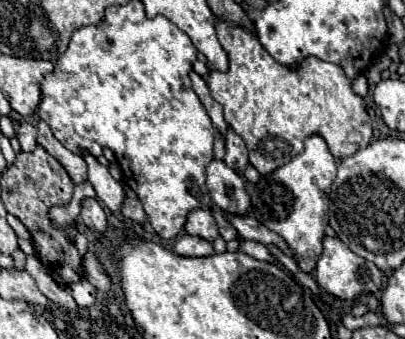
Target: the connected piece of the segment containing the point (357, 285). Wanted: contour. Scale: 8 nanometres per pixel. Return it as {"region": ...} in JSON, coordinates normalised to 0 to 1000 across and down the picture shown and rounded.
{"region":[[[802,699],[798,705],[798,752],[783,770],[778,829],[807,864],[817,864],[817,870],[827,870],[837,882],[867,888],[867,882],[877,882],[891,864],[931,864],[941,853],[941,823],[946,823],[941,799],[921,776],[911,776],[896,758],[877,752],[842,705],[832,705],[832,699],[822,699],[822,705]]]}

